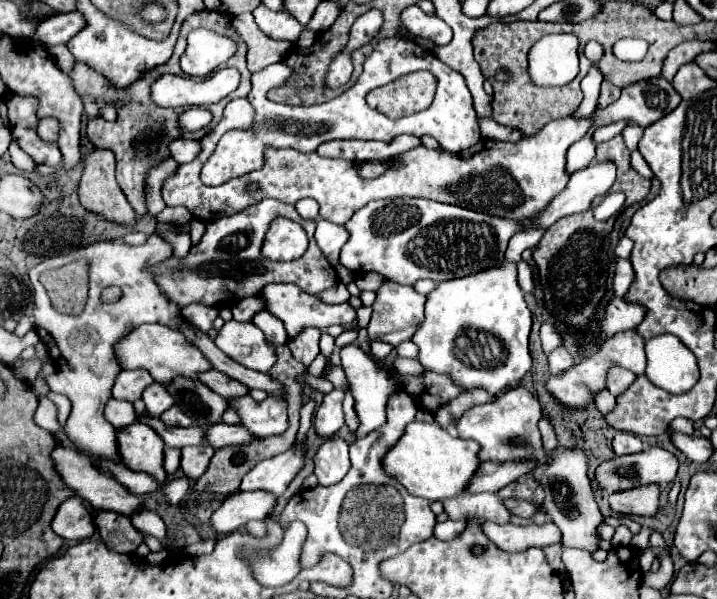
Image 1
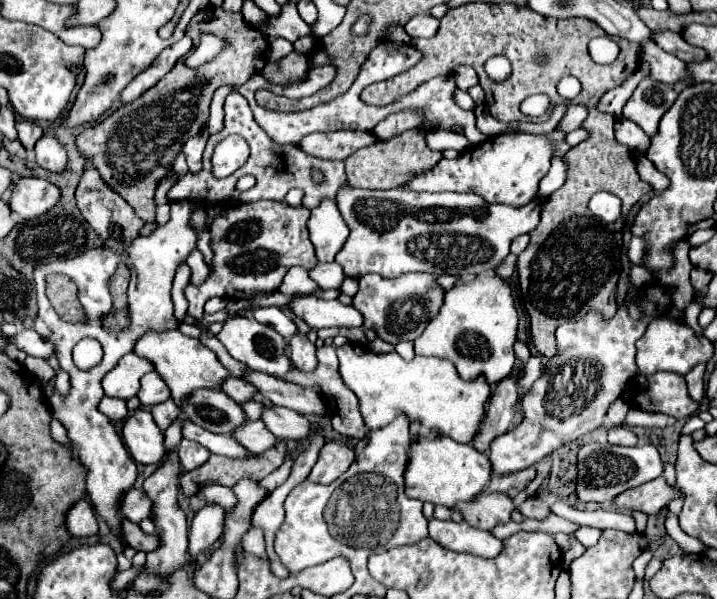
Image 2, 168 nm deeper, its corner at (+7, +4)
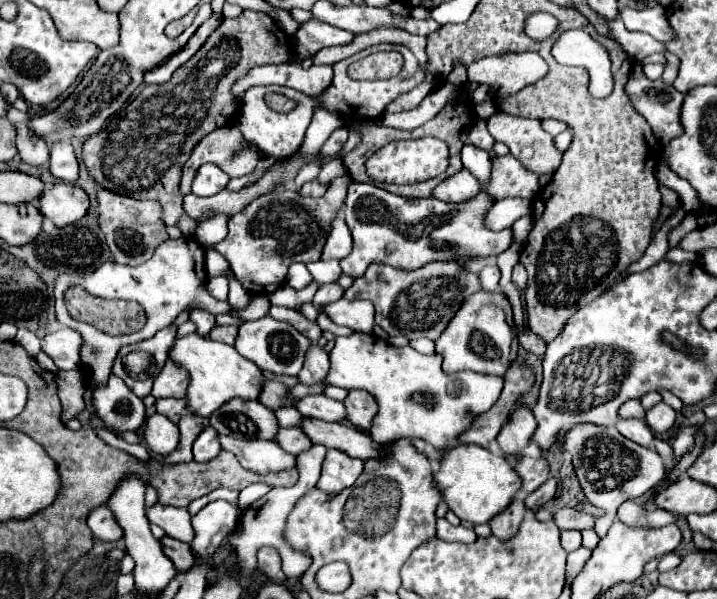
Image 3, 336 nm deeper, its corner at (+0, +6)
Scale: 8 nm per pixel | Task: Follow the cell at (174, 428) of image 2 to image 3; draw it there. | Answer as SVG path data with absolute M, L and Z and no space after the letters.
M188 334L184 338L178 338L170 350L170 358L190 372L190 386L186 394L188 408L200 416L210 416L232 398L258 400L262 386L266 384L262 370L258 366L252 366L252 362L248 362L246 358L240 358L234 346L214 342L198 334Z

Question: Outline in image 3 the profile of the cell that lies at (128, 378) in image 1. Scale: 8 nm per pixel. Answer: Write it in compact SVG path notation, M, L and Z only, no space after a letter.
M170 326L148 340L124 346L114 360L112 372L122 378L138 398L148 396L154 378L160 374L170 348L174 346L174 340L176 326Z

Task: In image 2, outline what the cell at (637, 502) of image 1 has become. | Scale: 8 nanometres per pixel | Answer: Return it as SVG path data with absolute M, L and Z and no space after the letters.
M659 476L657 480L651 480L649 484L641 484L637 488L631 488L629 492L623 492L615 498L615 504L625 510L637 510L645 514L655 514L675 498L681 496L681 492L667 486L665 478Z

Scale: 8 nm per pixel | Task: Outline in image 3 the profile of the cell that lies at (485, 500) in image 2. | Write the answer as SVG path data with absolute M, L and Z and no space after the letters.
M516 498L516 502L512 502L512 506L504 514L498 514L496 518L492 518L492 522L490 522L492 534L496 538L500 538L502 542L512 540L516 536L518 528L520 528L520 522L522 522L524 514L526 514L524 502L520 498Z

